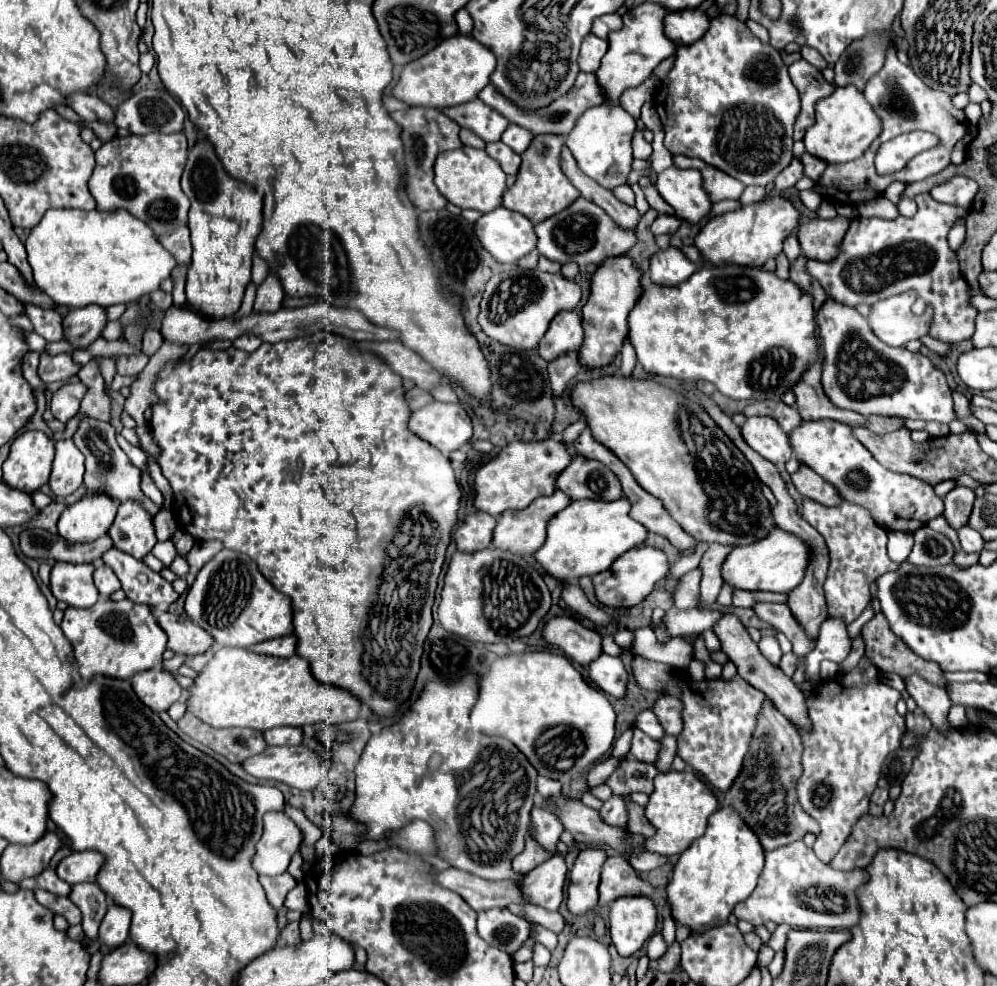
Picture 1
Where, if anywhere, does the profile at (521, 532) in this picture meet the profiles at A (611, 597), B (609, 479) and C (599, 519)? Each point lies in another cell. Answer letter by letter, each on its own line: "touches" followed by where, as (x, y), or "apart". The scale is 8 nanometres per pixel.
A: apart
B: touches (565, 493)
C: touches (547, 526)

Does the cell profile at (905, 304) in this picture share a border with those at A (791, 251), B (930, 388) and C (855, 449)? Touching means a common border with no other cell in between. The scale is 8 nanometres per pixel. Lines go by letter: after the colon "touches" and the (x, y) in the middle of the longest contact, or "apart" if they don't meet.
A: apart
B: touches (878, 337)
C: apart

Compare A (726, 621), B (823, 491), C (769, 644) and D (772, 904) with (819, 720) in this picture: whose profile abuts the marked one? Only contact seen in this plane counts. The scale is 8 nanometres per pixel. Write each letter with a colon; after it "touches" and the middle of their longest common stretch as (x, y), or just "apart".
A: touches (808, 716)
B: apart
C: apart
D: touches (818, 857)

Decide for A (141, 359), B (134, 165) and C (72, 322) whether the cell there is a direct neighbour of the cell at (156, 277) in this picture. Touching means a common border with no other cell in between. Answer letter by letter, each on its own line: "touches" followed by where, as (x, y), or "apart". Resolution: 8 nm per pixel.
A: apart
B: touches (146, 224)
C: touches (89, 305)

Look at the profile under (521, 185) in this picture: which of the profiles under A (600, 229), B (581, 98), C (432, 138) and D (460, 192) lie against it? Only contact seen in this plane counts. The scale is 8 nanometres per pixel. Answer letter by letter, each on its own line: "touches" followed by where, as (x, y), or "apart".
A: touches (558, 211)
B: touches (551, 133)
C: apart
D: touches (502, 196)

